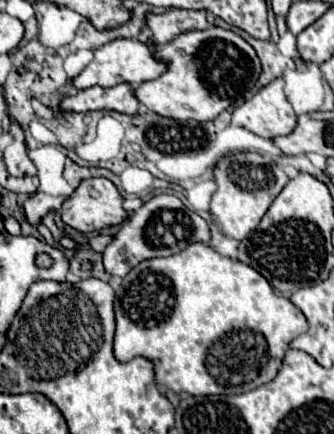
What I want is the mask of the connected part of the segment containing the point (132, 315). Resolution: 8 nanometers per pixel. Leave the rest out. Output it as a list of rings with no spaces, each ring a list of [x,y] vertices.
[[[197,242],[197,244],[189,244],[185,250],[181,250],[179,254],[167,256],[167,258],[153,258],[153,260],[143,260],[141,264],[137,264],[125,278],[121,288],[117,290],[117,298],[115,298],[115,318],[117,318],[117,332],[115,332],[115,358],[119,362],[129,362],[135,356],[145,356],[149,360],[153,360],[155,364],[155,378],[157,384],[167,384],[173,392],[189,392],[193,396],[209,396],[209,394],[243,394],[249,392],[253,388],[259,388],[267,382],[271,382],[283,362],[285,350],[289,348],[291,340],[297,338],[299,334],[303,334],[309,326],[307,320],[303,316],[303,312],[285,296],[279,296],[273,292],[273,286],[269,284],[269,280],[265,280],[265,276],[261,276],[255,268],[249,268],[249,264],[241,264],[239,260],[221,256],[217,250],[213,250],[209,244]]]

